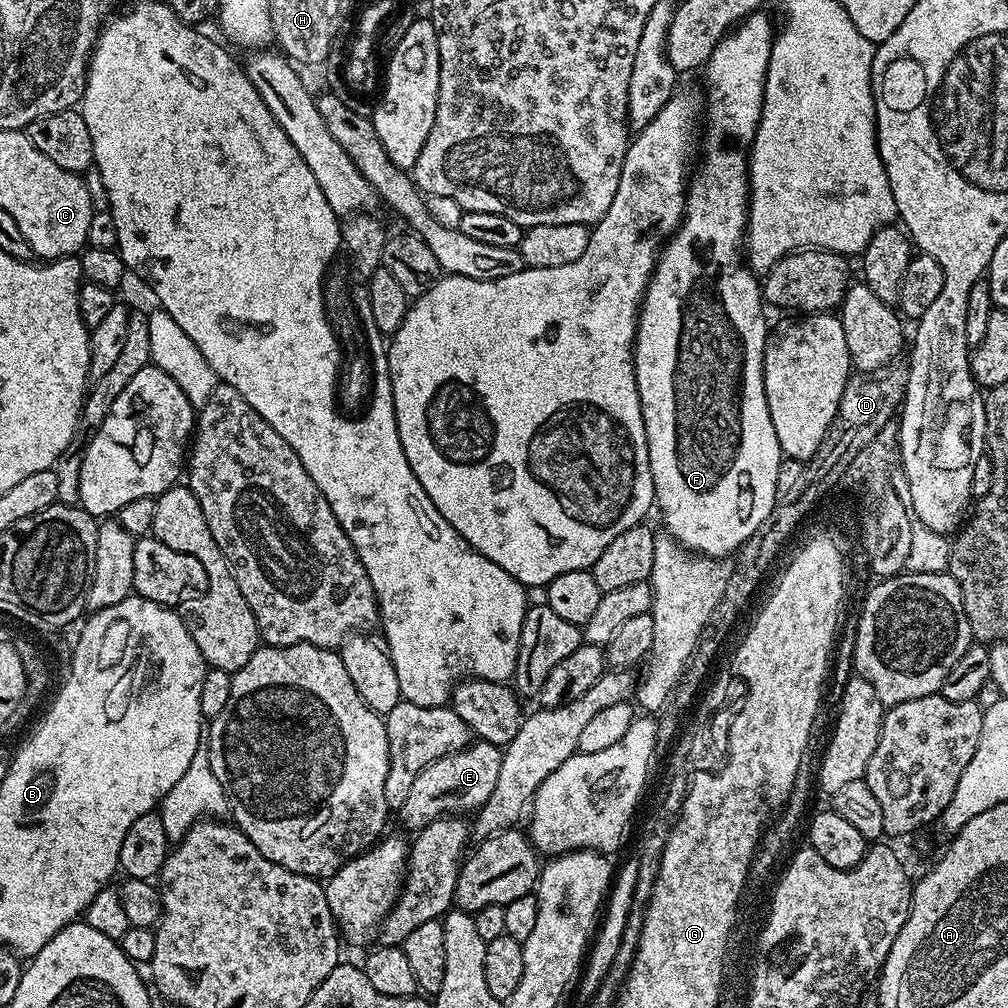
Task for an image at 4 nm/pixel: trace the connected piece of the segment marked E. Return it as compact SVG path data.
M477 739L460 752L451 752L438 762L430 762L418 778L414 778L414 786L410 786L410 794L406 794L406 802L398 809L400 820L408 828L419 830L430 822L449 814L475 813L490 798L494 786L498 786L498 766L502 766L501 749L495 744Z

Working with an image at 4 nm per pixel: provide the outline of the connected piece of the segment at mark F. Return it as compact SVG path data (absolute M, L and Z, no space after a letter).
M761 10L747 16L740 21L731 32L727 32L714 46L714 54L710 54L707 64L702 69L704 80L708 83L706 91L706 120L708 129L702 132L702 152L700 169L695 169L690 180L690 187L684 202L684 218L676 233L670 237L659 253L656 268L652 272L652 280L648 289L644 291L644 302L640 306L640 319L636 321L636 342L634 345L633 362L636 367L636 381L638 382L638 398L642 406L642 418L646 426L646 446L650 458L650 474L652 475L652 491L654 504L660 508L660 516L664 519L663 526L668 535L672 536L685 549L706 557L724 558L735 553L758 530L758 526L770 514L770 510L777 503L774 482L780 477L780 462L782 453L778 434L774 434L774 422L770 418L770 406L766 402L764 389L764 343L768 341L770 324L764 321L766 301L762 295L762 284L757 273L753 272L746 263L746 233L748 231L748 158L752 150L752 143L756 138L756 131L760 125L760 115L764 105L764 91L766 90L766 74L770 66L772 44L776 40L777 29L772 28L772 20L767 11Z

